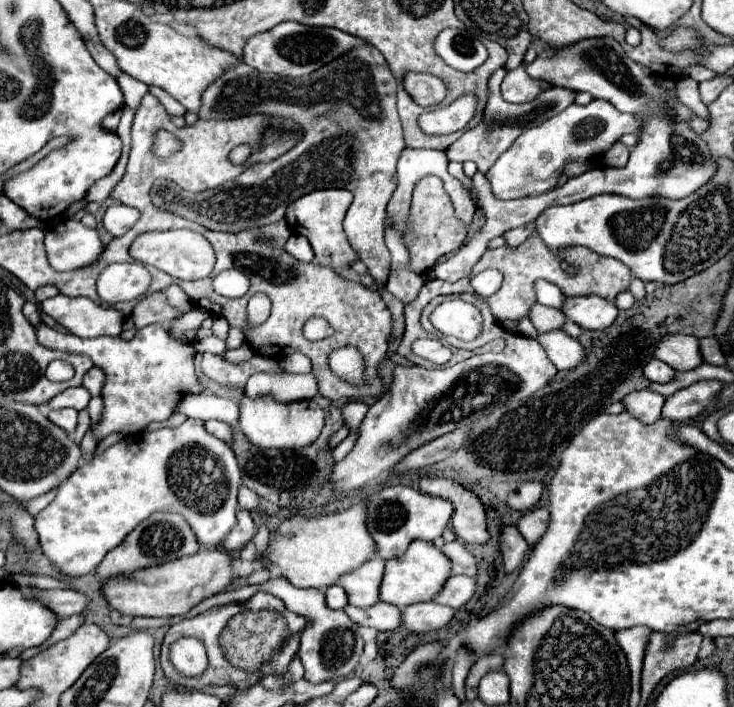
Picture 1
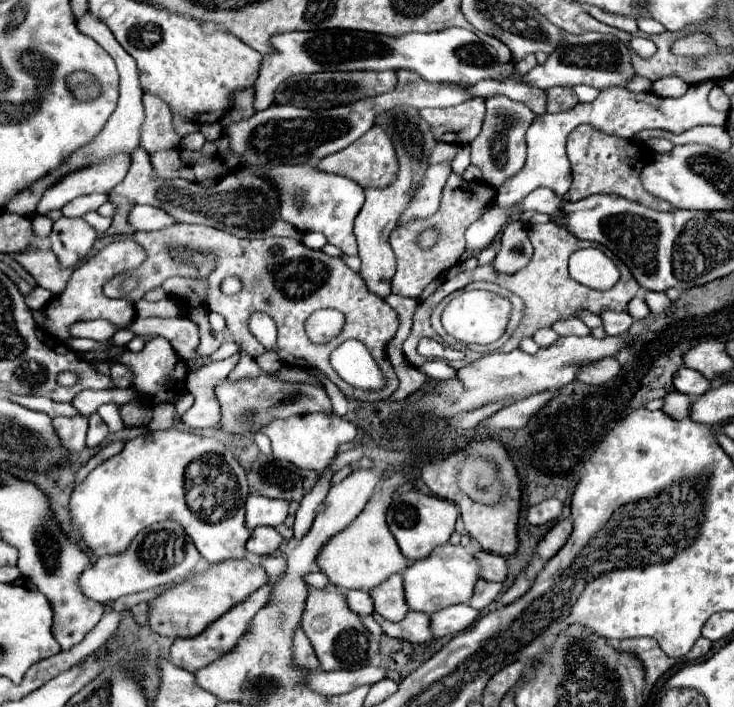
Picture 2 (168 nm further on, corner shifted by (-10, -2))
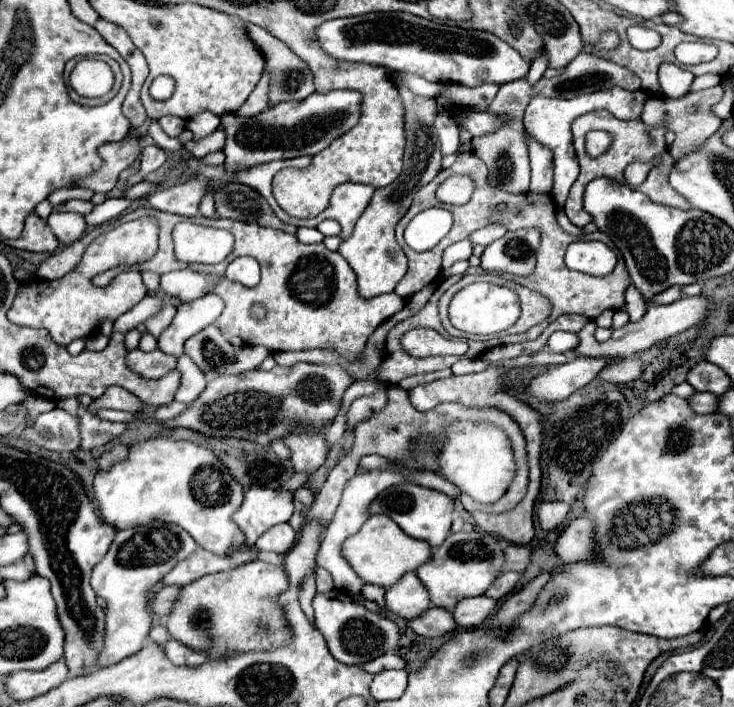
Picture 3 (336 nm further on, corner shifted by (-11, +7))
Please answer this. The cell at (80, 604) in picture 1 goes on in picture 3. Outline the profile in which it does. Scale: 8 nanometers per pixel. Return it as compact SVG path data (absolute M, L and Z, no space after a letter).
M198 548L192 556L188 556L184 562L176 564L176 568L164 576L166 584L190 584L206 574L212 572L222 572L222 570L230 570L244 564L244 552L236 552L232 558L224 558L224 556L216 556L204 548Z

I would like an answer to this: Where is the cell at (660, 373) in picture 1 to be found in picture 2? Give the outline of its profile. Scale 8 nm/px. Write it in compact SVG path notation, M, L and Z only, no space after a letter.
M681 367L675 373L673 385L679 393L685 393L685 395L691 395L691 397L703 395L711 387L711 383L699 371L693 371L693 369L687 369L687 367Z

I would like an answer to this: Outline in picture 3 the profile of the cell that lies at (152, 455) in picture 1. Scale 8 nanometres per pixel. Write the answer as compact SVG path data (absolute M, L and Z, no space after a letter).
M158 438L130 446L124 462L118 462L110 472L96 474L94 498L102 520L116 526L116 530L136 528L148 524L148 520L168 520L182 526L210 552L224 556L228 550L224 544L234 540L238 550L244 550L244 534L232 522L232 514L242 504L244 490L208 448L192 442Z

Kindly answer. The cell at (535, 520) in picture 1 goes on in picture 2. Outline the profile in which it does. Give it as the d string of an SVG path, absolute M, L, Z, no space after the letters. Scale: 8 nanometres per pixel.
M569 519L557 521L557 523L551 525L551 529L539 539L539 543L537 543L537 555L539 555L543 561L551 559L553 553L557 553L557 551L565 545L565 541L567 541L569 535L571 535L571 521L569 521Z

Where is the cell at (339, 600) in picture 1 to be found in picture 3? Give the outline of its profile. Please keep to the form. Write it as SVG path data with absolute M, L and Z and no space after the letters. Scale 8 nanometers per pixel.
M366 584L362 588L362 596L368 598L368 600L374 600L380 608L384 608L384 588L380 586L372 586L372 584Z

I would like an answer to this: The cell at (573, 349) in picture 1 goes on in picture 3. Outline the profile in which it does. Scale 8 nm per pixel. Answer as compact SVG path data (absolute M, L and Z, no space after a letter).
M638 356L622 358L622 360L616 360L616 364L610 364L608 368L604 368L600 372L600 378L610 384L626 384L626 382L638 380L642 376L642 370L644 366Z

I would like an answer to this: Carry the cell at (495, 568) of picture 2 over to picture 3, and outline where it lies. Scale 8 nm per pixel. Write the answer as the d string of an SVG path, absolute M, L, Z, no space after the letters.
M508 544L504 548L506 554L506 564L504 564L504 572L514 570L514 572L524 572L526 566L530 564L530 546L520 546L520 544Z

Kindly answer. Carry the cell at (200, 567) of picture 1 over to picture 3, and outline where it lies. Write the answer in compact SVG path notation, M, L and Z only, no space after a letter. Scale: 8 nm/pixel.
M262 560L206 574L182 588L166 628L172 638L188 648L206 652L210 660L216 656L228 656L228 652L280 648L280 644L288 644L294 636L288 632L288 624L284 624L284 612L276 608L276 596L280 596L284 588L288 588L284 568Z

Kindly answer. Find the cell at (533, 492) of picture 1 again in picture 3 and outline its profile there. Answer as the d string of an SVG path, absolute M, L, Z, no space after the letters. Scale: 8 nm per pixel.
M542 502L536 510L544 532L558 530L566 522L568 512L570 512L570 506L566 506L564 502Z

